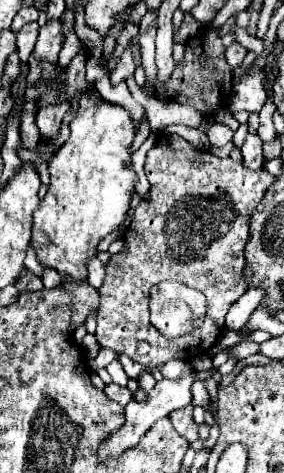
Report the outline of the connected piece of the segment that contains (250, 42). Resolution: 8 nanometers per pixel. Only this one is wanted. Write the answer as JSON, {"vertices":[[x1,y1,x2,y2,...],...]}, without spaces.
{"vertices":[[236,25,232,27,236,41,244,46,248,51,254,51,257,57,264,51,264,43,261,39,257,39,249,35,248,31,244,28,238,28]]}

